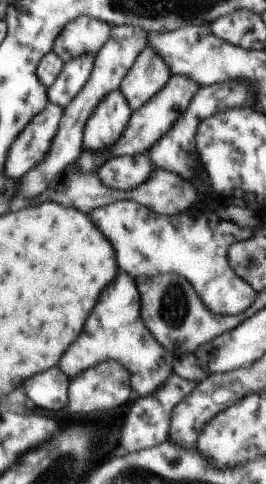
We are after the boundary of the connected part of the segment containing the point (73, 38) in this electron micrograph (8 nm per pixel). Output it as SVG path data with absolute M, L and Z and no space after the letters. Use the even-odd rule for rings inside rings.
M79 16L75 20L70 22L64 27L64 31L60 33L60 37L57 39L52 49L64 63L73 60L74 58L80 58L81 56L95 56L99 55L99 51L108 43L112 26L108 22L101 21L97 18Z

